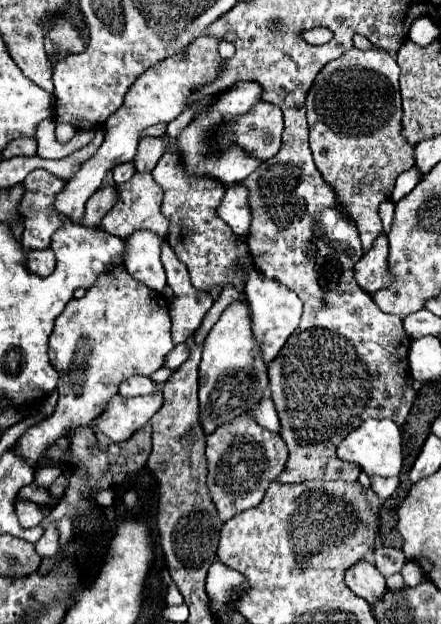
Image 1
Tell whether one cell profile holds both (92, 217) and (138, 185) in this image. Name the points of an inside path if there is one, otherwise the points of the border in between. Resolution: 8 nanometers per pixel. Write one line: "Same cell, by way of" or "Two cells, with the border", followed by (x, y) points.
Two cells, with the border (99, 227), (102, 219), (112, 209), (119, 197), (115, 186)

